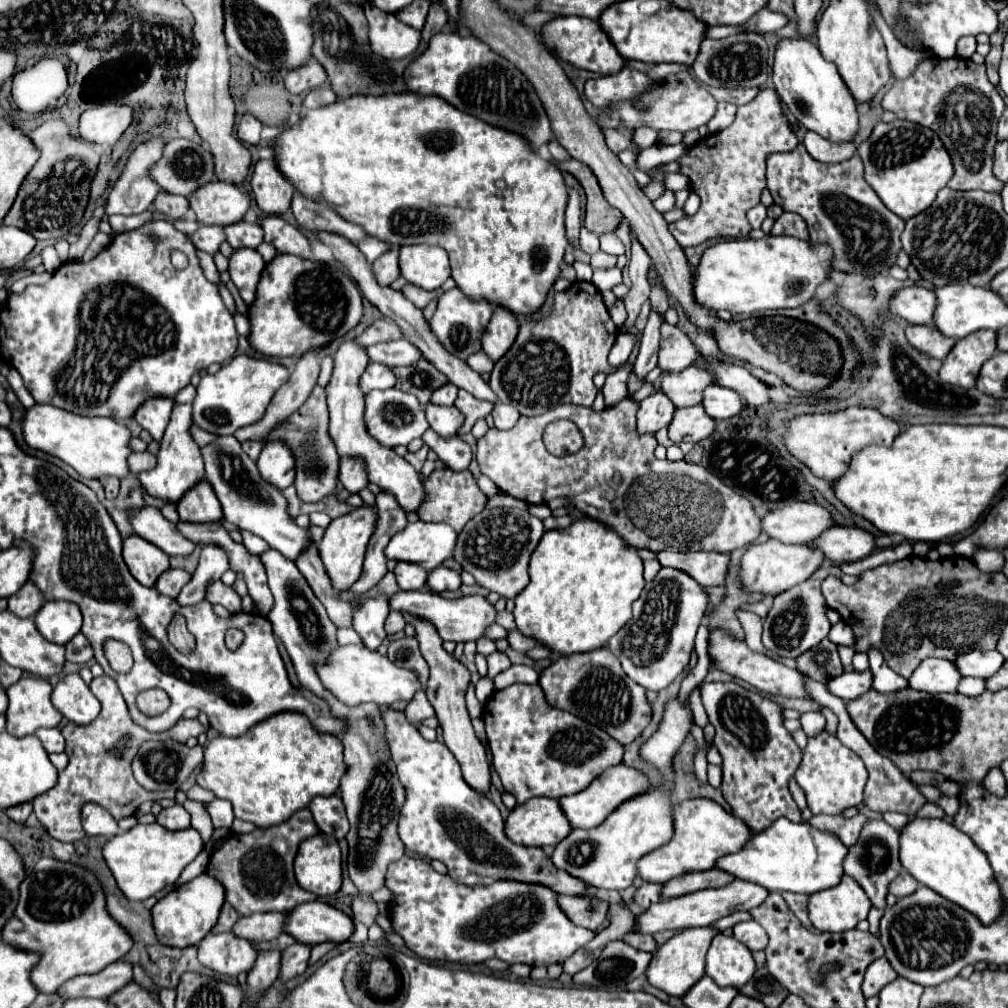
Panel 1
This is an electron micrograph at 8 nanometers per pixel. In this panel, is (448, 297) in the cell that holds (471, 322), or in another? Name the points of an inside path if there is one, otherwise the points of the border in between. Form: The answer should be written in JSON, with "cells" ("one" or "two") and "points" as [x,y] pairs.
{"cells":"one","points":[[462,309]]}

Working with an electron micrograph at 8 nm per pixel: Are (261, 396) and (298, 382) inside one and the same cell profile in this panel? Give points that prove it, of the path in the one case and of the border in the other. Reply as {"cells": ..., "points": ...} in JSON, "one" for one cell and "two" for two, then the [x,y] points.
{"cells":"two","points":[[234,435],[237,429],[263,420],[271,401],[274,400],[275,393],[289,380],[291,367]]}

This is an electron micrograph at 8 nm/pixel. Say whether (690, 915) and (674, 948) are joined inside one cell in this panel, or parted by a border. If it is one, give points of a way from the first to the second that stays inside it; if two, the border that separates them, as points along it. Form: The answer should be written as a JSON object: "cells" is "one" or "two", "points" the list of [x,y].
{"cells":"two","points":[[677,931],[685,930],[688,928],[703,928],[711,926]]}

